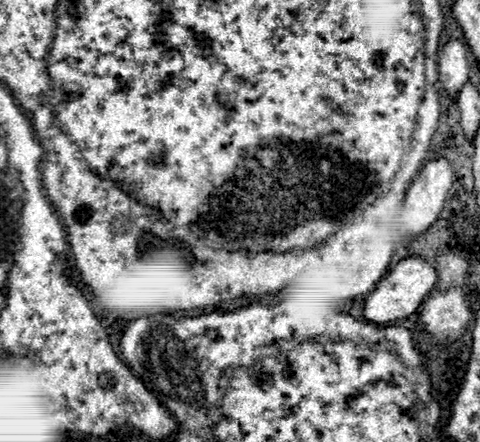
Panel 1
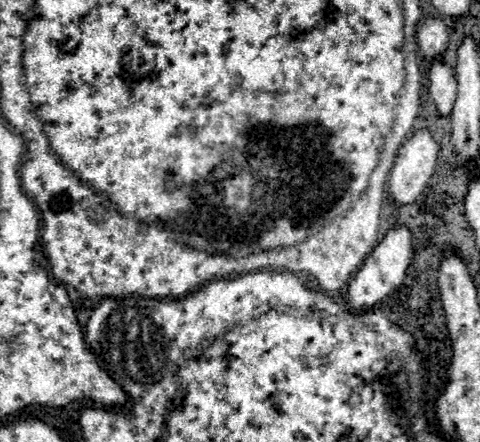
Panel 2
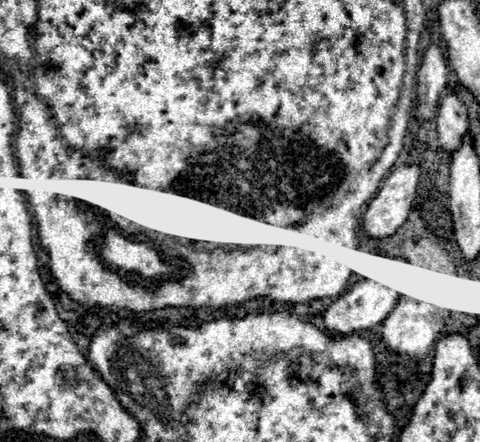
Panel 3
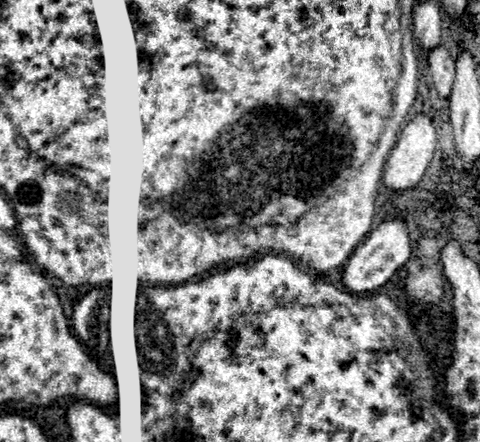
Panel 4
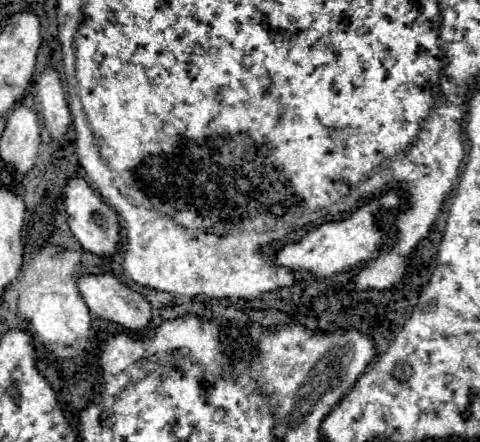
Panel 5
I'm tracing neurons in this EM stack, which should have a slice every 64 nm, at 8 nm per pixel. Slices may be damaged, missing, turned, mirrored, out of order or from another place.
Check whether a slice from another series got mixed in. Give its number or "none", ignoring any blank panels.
none

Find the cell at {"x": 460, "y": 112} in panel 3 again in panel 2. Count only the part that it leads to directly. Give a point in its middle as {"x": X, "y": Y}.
{"x": 443, "y": 89}

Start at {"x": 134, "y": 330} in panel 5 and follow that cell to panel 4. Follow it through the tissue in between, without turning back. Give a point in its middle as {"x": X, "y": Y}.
{"x": 372, "y": 266}

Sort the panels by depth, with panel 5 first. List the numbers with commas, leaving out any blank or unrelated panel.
5, 3, 1, 4, 2

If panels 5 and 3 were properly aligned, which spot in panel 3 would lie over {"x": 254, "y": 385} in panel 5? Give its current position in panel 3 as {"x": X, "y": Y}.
{"x": 214, "y": 398}

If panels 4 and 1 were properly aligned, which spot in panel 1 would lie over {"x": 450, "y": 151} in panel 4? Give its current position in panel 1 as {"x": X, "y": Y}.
{"x": 469, "y": 179}

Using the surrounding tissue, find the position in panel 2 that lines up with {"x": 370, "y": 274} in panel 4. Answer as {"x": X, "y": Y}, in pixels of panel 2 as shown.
{"x": 369, "y": 298}

